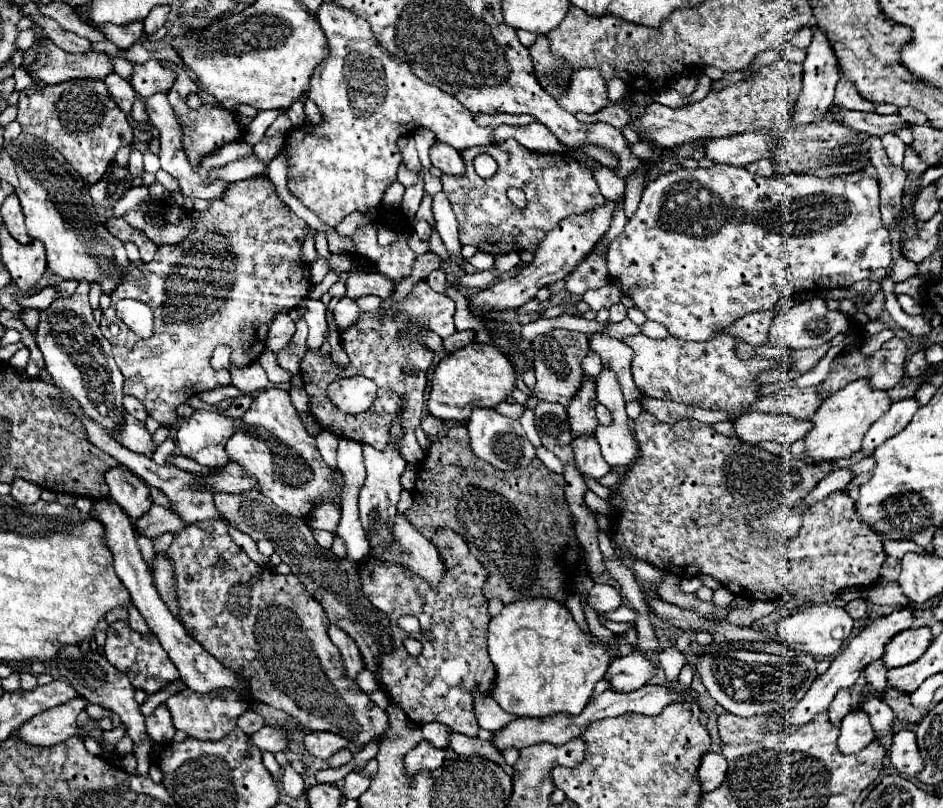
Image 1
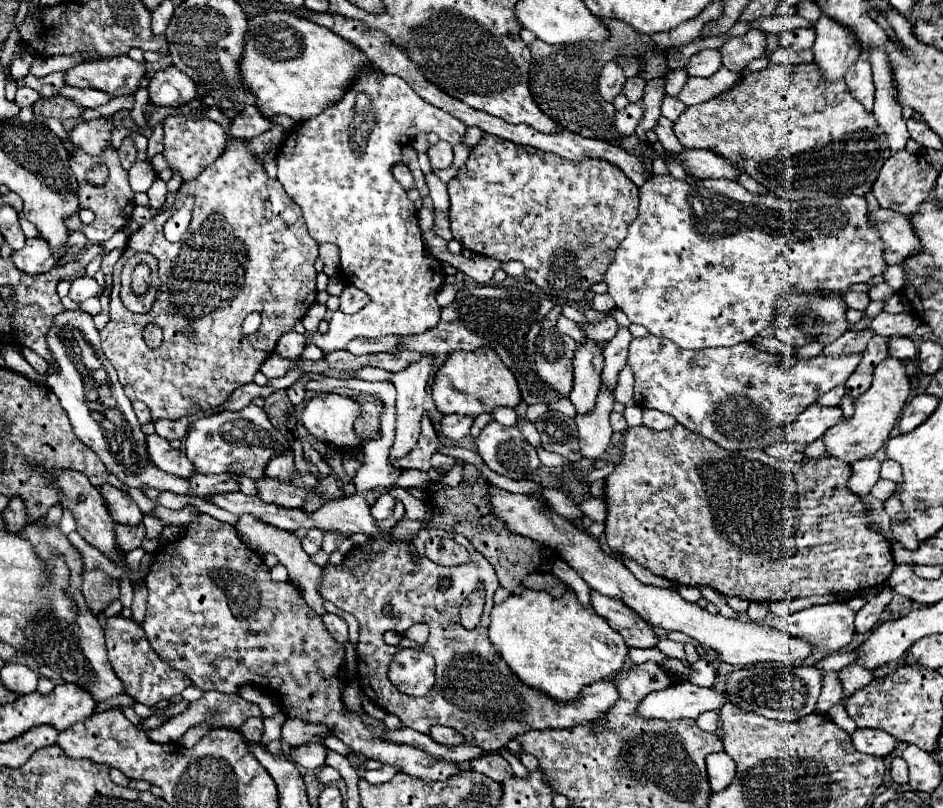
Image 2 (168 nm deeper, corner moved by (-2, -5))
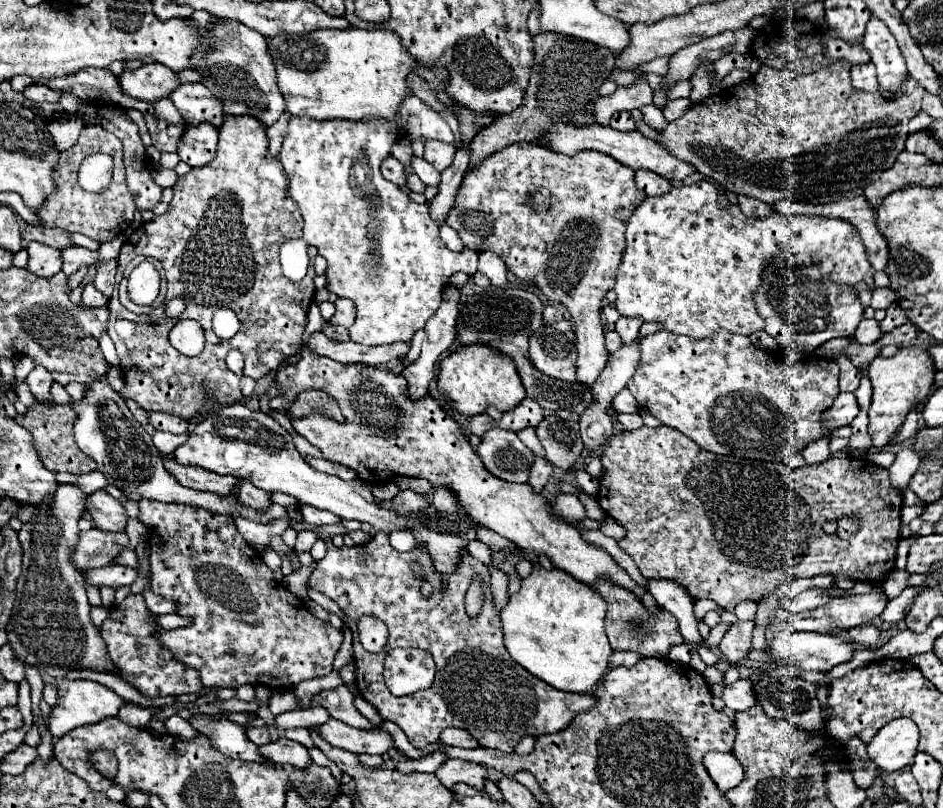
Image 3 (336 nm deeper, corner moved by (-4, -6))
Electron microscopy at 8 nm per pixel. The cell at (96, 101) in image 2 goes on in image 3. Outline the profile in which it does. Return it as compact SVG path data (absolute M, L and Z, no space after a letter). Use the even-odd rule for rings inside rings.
M31 83L29 87L23 89L23 95L25 95L25 99L35 101L35 103L43 103L43 101L55 103L55 101L59 101L59 93L55 93L53 89L49 89L47 85L41 85L41 83Z

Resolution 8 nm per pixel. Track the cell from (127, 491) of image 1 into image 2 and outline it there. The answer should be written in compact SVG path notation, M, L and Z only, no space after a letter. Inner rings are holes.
M103 484L99 490L103 492L103 498L107 498L107 506L111 506L111 514L115 514L115 522L133 526L143 520L143 512L127 492L121 492L111 484Z

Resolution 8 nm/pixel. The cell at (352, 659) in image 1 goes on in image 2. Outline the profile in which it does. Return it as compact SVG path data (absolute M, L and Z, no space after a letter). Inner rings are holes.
M323 614L323 624L329 630L329 634L333 636L333 640L341 646L347 646L349 636L347 636L347 624L343 618L335 616L335 614Z

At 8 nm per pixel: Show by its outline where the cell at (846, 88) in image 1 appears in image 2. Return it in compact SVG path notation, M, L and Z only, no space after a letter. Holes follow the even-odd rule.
M859 58L859 62L851 66L851 70L845 74L845 84L853 98L857 98L867 112L873 112L875 86L871 78L871 64L865 58Z

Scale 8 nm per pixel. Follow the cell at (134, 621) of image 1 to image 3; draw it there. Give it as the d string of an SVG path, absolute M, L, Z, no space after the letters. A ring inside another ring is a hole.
M149 589L143 593L143 597L145 597L147 607L149 607L153 613L157 613L157 615L163 615L163 613L175 613L175 611L177 611L171 599L161 597L161 595L155 595L155 593L149 591Z

